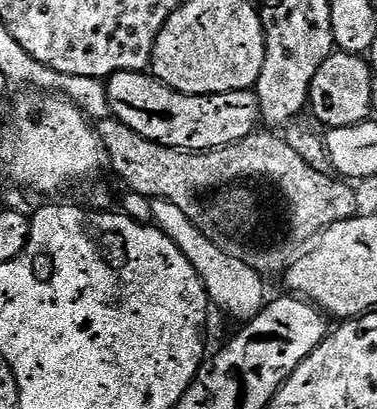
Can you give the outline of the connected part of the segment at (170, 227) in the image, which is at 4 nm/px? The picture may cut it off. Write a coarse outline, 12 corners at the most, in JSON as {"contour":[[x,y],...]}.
{"contour":[[173,201],[154,226],[195,266],[207,298],[238,321],[263,310],[264,276],[217,249]]}

